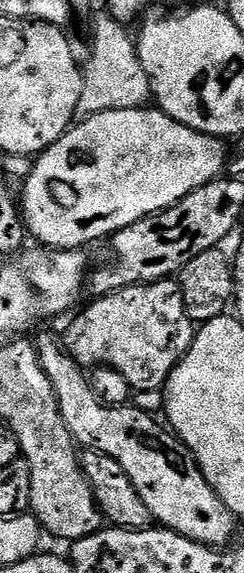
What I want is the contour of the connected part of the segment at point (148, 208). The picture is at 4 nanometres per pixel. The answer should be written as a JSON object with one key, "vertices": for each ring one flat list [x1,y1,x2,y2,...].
{"vertices":[[154,106,133,108,132,110,108,110,95,116,85,117,81,122,69,127,55,144,44,149,41,155,33,161,28,178,21,185,22,196,20,192,20,211,24,227,33,239,35,236,39,240,37,242,39,245,47,248,55,250,85,249,87,247,85,244,90,244,93,240,102,240,105,236,106,239,113,237,114,233,120,231,121,228,127,228,136,222,140,222,146,216,162,212,165,208,170,208,176,202,183,200,188,194,200,190,200,186,219,179,228,168,228,148,226,152,226,144,225,139,197,132,172,118,168,118,168,114,164,114]]}

